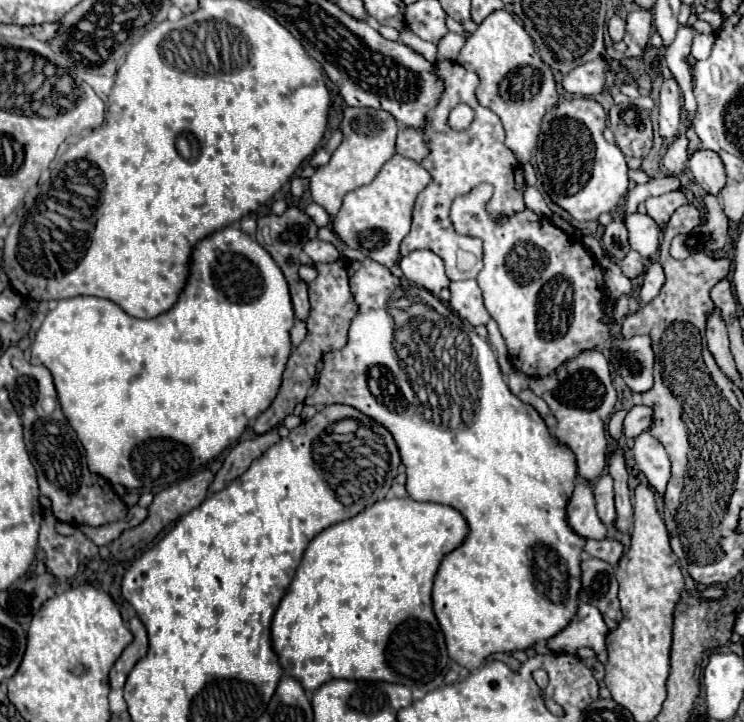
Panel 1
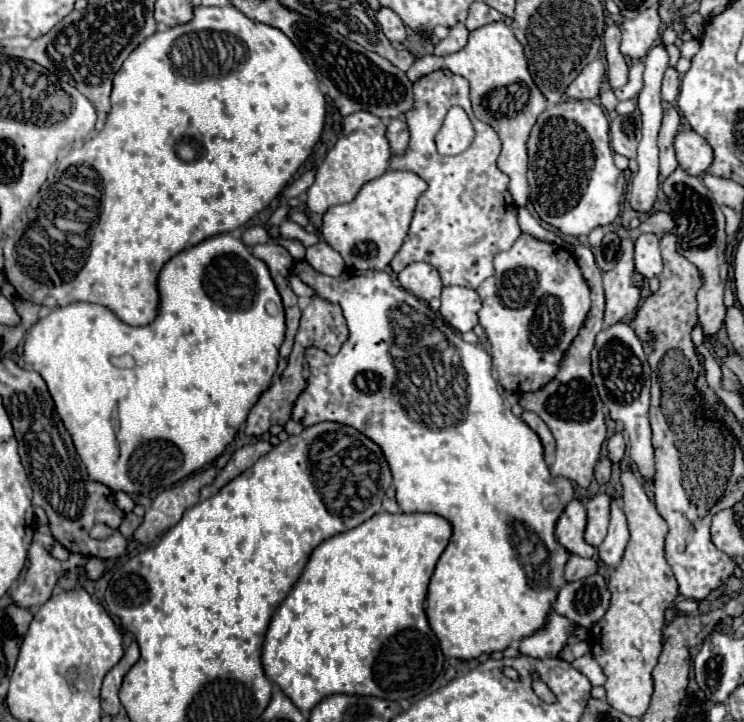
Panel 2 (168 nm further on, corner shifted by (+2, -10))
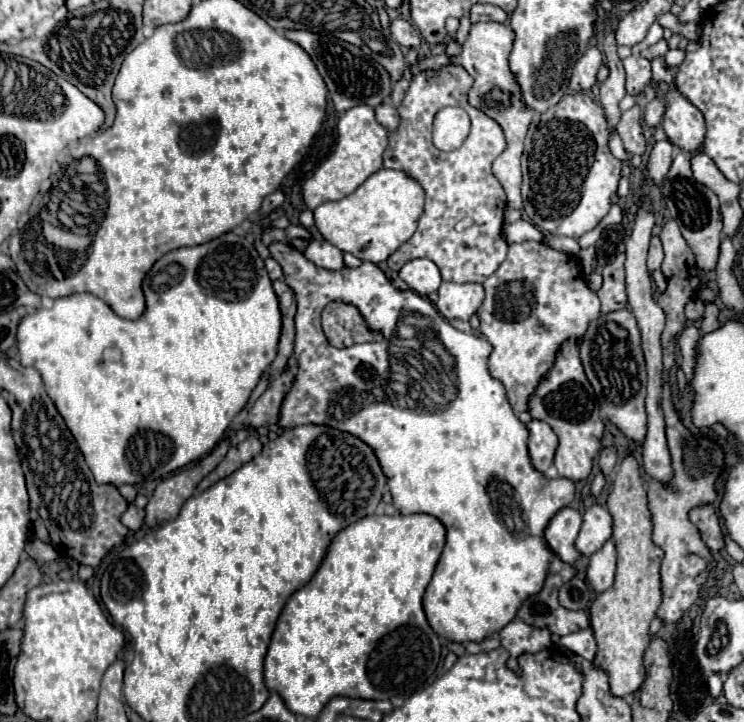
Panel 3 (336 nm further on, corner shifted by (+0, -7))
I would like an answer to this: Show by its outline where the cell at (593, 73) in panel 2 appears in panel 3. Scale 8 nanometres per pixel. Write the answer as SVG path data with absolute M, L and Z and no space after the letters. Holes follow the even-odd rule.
M589 45L585 55L575 63L573 75L571 75L571 89L573 91L591 91L595 85L595 75L603 63L603 57L595 45Z

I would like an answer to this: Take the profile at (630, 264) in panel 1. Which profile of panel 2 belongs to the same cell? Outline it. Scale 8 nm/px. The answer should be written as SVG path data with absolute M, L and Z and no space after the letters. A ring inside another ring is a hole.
M623 240L623 258L617 262L617 266L603 274L603 286L605 286L605 324L611 326L615 322L621 322L625 316L633 314L639 306L641 288L633 284L633 240Z

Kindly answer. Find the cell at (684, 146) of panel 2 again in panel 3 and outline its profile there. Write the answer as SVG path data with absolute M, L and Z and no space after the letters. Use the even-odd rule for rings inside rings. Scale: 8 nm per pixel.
M671 87L665 93L665 115L663 115L663 129L669 141L685 151L697 151L703 147L705 139L705 119L677 87Z

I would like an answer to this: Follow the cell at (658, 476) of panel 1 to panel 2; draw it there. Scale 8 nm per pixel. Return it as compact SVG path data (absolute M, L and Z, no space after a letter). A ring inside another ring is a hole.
M617 322L603 328L597 336L595 348L591 352L593 380L599 390L601 400L607 404L611 418L623 422L625 434L629 438L629 456L637 464L641 476L647 482L655 478L655 454L651 446L651 426L647 420L649 412L649 388L651 388L651 368L647 364L647 354L641 340L635 336L627 322Z

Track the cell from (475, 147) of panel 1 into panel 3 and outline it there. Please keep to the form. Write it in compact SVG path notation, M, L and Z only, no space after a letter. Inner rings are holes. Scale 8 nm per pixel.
M447 65L443 69L437 71L421 71L417 75L413 75L411 85L405 93L405 99L399 107L399 127L389 135L389 145L383 153L383 167L385 169L399 169L403 173L407 173L409 177L413 177L425 191L425 211L417 221L417 231L413 233L413 237L409 241L405 241L389 259L387 265L393 271L399 271L407 261L423 257L433 261L439 271L441 277L445 281L455 281L455 283L483 283L489 275L493 275L497 271L497 267L503 263L505 255L507 255L507 241L501 235L501 225L503 225L503 211L505 211L505 191L501 187L501 183L493 177L491 173L491 165L495 161L495 157L499 157L507 143L505 143L505 135L501 125L487 117L483 111L475 109L469 105L467 101L467 93L473 85L473 77L461 67L461 65ZM453 105L453 107L461 107L469 113L469 117L473 119L473 127L469 137L465 139L465 143L449 153L443 153L439 149L435 149L435 145L431 143L431 125L433 125L433 117L439 109Z

